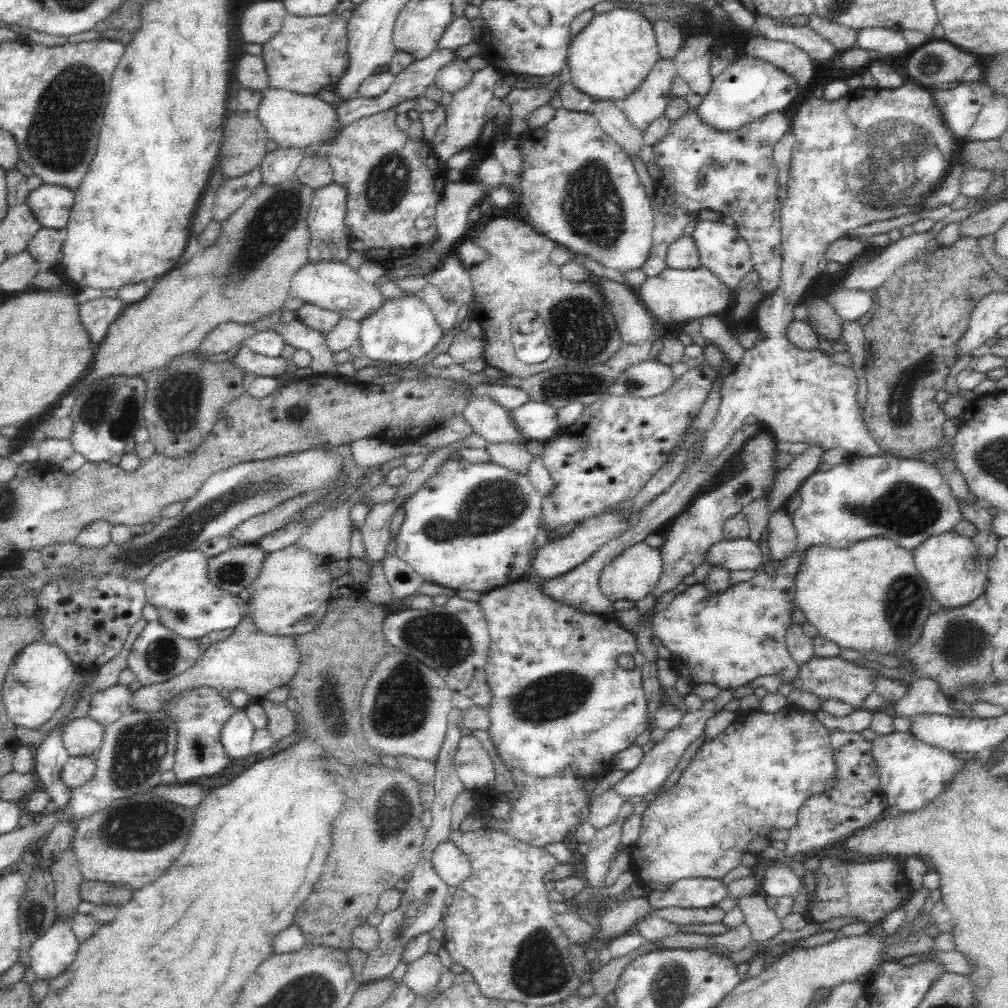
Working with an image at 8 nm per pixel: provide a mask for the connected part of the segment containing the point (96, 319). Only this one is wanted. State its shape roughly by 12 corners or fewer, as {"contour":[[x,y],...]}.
{"contour":[[118,298],[78,304],[80,323],[95,347],[123,310]]}

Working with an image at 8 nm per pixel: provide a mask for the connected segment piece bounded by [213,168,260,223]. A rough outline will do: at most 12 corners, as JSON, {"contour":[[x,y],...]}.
{"contour":[[260,168],[216,189],[213,220],[222,223],[260,185]]}

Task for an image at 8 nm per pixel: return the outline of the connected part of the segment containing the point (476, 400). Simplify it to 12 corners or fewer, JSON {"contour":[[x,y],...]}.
{"contour":[[471,397],[462,417],[492,442],[528,443],[509,410]]}

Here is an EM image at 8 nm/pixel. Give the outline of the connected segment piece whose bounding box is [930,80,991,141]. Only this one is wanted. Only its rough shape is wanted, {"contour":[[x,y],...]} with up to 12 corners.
{"contour":[[983,81],[930,89],[946,126],[968,139],[990,96]]}

